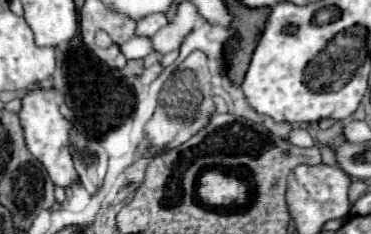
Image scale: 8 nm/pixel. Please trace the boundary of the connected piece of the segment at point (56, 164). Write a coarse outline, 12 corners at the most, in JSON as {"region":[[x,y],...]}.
{"region":[[54,88],[28,90],[18,118],[28,150],[62,188],[76,184],[74,124]]}

